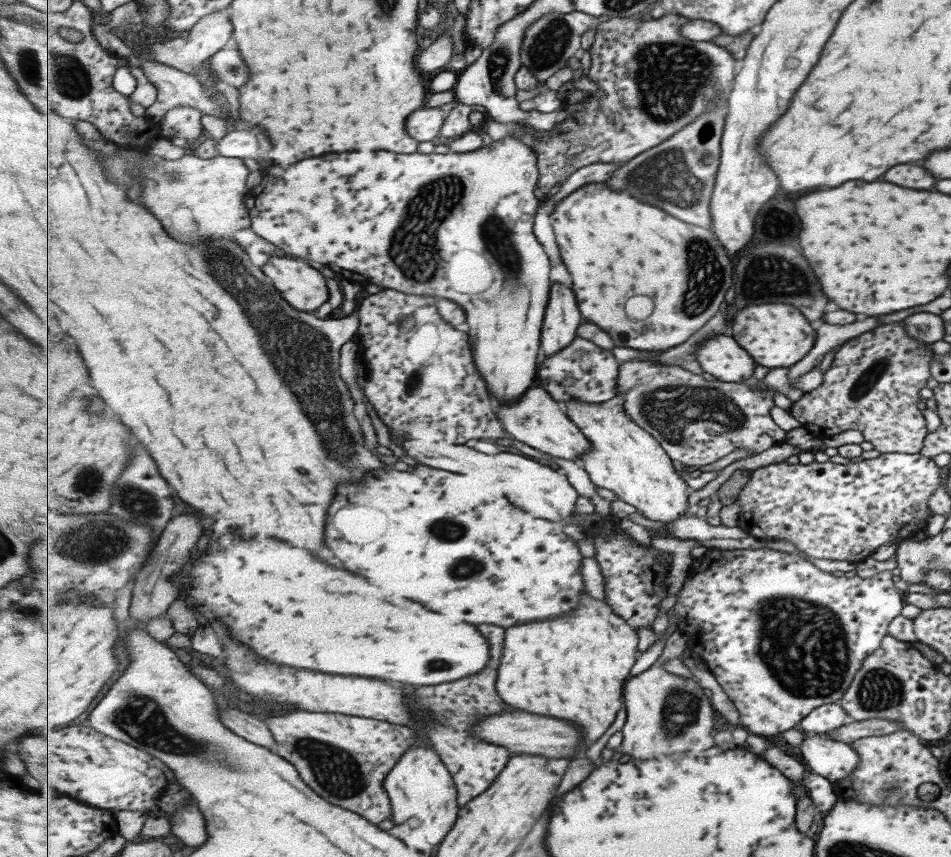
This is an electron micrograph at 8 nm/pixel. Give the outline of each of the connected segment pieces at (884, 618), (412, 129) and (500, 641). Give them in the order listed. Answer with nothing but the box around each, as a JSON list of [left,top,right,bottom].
[[667,547,905,737],[407,106,448,143],[415,624,510,807]]

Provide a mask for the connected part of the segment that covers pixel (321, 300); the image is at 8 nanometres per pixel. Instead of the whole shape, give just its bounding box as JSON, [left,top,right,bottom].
[261,256,330,312]

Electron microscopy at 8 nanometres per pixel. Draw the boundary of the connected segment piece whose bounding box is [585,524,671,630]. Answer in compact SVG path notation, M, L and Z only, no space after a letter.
M601 524L594 525L592 530L585 531L585 534L595 544L595 559L599 561L603 575L607 579L607 596L603 600L611 605L633 629L652 628L659 614L659 604L663 598L667 598L665 577L671 570L670 563L658 553L659 550L652 546L644 546L623 533L603 538L598 531L600 527Z

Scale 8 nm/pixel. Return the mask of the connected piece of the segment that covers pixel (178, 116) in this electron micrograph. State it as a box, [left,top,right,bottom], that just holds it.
[158,107,206,149]

